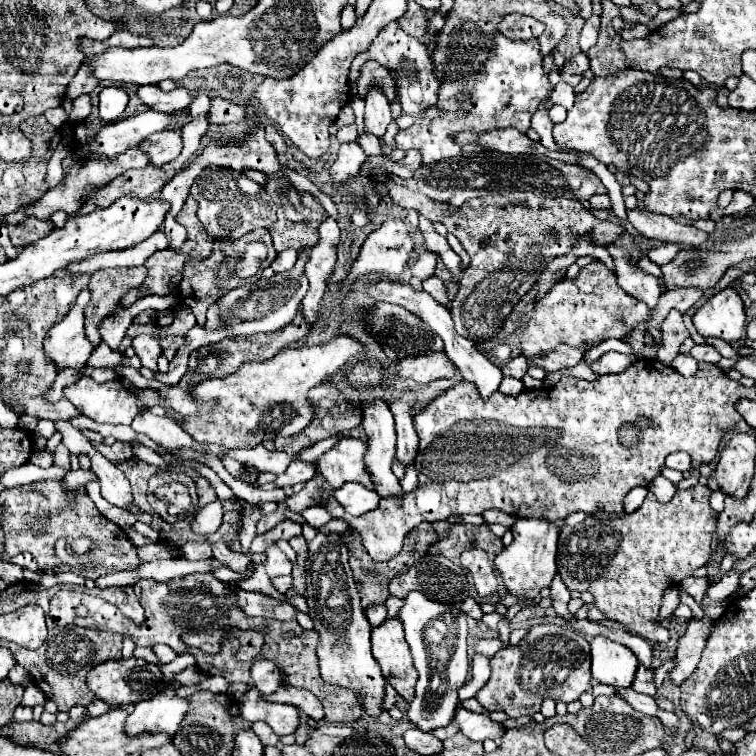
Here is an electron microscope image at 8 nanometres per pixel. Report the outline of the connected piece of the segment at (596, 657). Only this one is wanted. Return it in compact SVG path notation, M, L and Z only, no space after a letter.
M603 635L593 637L591 641L591 673L593 679L613 685L629 687L637 671L637 657L625 645L619 645Z

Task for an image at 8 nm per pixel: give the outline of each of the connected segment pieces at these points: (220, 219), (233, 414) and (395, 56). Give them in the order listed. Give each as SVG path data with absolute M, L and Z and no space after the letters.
M227 167L203 169L203 173L191 185L191 197L195 197L199 203L197 217L201 219L205 231L215 239L219 237L239 239L257 227L269 229L277 219L277 205L267 195L265 187L251 181L243 171L235 171Z
M339 333L323 345L287 347L267 361L243 363L233 375L225 379L207 379L191 387L195 397L203 401L217 399L219 409L211 413L205 411L195 419L185 419L183 429L199 443L217 443L227 449L243 445L255 447L263 439L273 439L277 433L297 435L315 417L315 405L309 401L307 391L325 383L363 351L365 345L353 335Z
M387 25L371 43L365 52L360 53L353 60L349 72L349 83L354 84L360 75L361 66L368 60L375 60L379 65L383 65L395 79L397 85L397 95L399 101L403 105L403 113L419 113L423 109L427 109L429 105L437 103L437 93L439 93L439 81L435 79L433 71L431 71L431 59L429 59L429 51L427 51L427 43L425 39L415 39L411 35L407 35L401 27L397 25Z

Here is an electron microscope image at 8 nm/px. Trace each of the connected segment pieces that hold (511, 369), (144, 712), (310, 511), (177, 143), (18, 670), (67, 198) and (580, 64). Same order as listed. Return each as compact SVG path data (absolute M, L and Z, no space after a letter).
M515 357L515 359L511 359L507 365L503 365L501 367L501 371L503 371L503 375L505 377L515 377L515 379L523 379L523 375L527 373L527 359L523 359L523 357Z
M165 687L159 695L149 701L135 705L133 713L127 717L127 733L137 735L141 731L165 731L177 733L187 709L191 707L189 697L179 697L175 687Z
M315 506L310 507L301 513L305 521L311 525L311 527L315 527L315 529L320 529L323 527L325 523L329 523L333 517L327 513L327 509L323 509L323 507Z
M163 131L163 133L155 133L151 135L151 139L143 141L139 147L143 147L145 151L149 151L151 155L151 163L155 165L165 165L173 159L177 159L181 155L183 149L183 139L179 131Z
M15 665L15 667L11 669L11 673L9 673L8 678L9 681L13 681L13 683L17 683L17 685L21 685L21 687L27 687L29 683L33 683L31 675L29 675L21 665Z
M131 147L129 151L121 153L119 157L113 157L111 161L79 161L79 163L75 163L75 165L65 173L65 185L63 185L63 187L55 187L55 189L47 191L47 193L43 195L43 201L39 199L39 203L37 203L35 207L31 207L31 211L19 211L19 215L9 215L7 219L1 219L1 221L7 221L7 223L23 223L23 221L25 221L25 219L29 219L29 217L37 217L37 219L45 221L45 219L47 219L47 217L51 217L57 209L63 209L67 215L73 215L73 213L75 213L75 211L79 211L79 207L83 205L83 195L85 195L91 187L107 185L111 179L115 179L117 175L121 175L121 173L123 173L123 169L139 169L139 167L145 167L147 163L149 163L149 155L147 155L145 151L141 151L139 147Z
M581 51L581 53L573 55L573 59L569 59L561 71L571 73L571 75L583 75L587 69L589 69L589 55Z

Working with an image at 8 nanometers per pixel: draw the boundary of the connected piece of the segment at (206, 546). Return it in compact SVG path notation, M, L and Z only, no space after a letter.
M187 542L181 547L182 557L190 561L205 560L212 557L211 545L209 542Z

